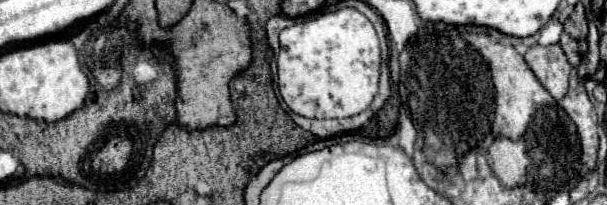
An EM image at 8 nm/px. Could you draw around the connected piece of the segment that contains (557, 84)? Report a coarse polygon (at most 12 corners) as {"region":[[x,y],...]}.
{"region":[[559,44],[531,46],[525,62],[555,100],[571,64]]}

